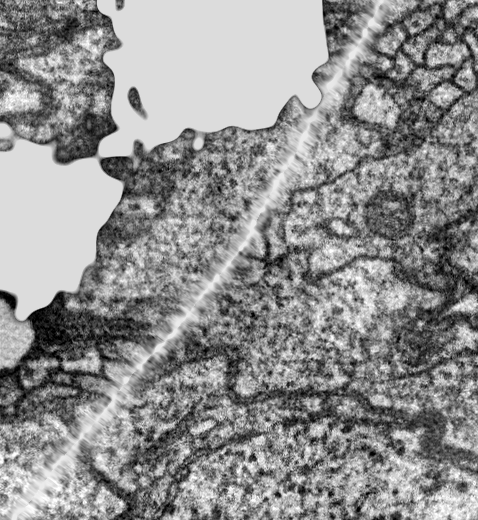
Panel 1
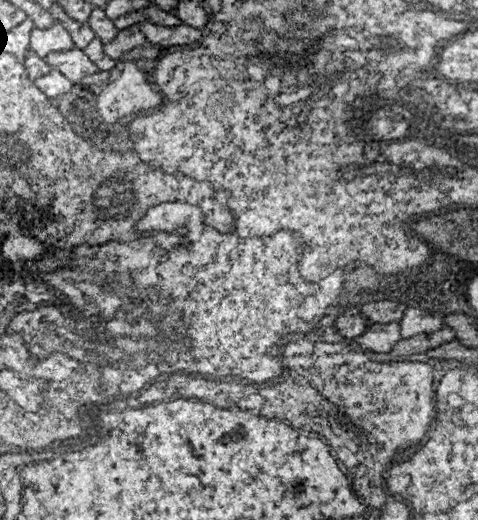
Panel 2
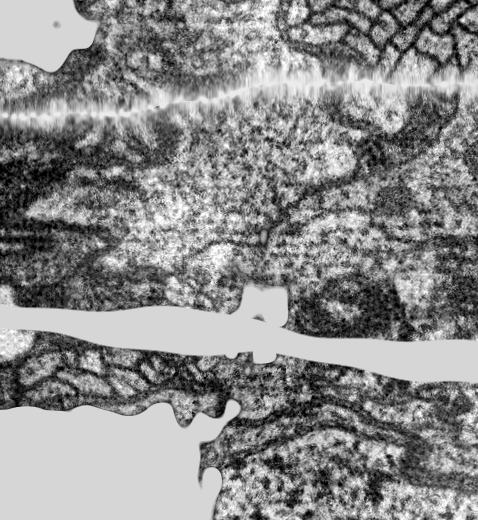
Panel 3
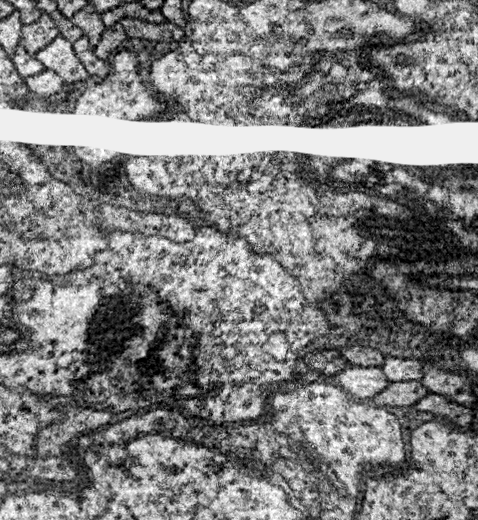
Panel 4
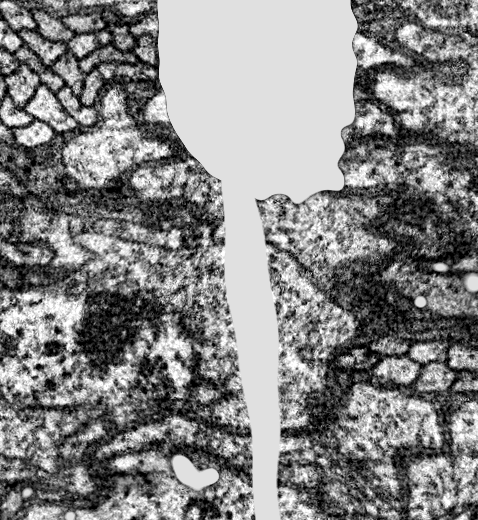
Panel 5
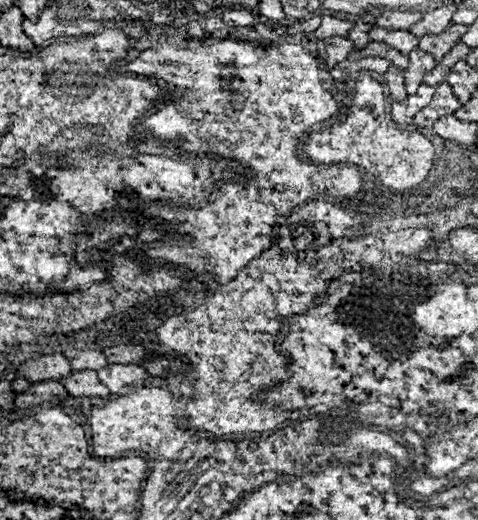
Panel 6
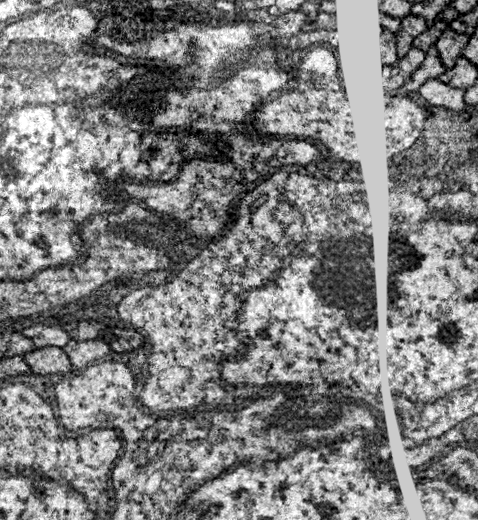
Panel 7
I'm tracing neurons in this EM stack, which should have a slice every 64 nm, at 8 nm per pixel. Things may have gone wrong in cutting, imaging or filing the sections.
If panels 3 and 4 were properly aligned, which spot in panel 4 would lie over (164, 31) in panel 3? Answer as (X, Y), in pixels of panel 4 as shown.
(308, 35)

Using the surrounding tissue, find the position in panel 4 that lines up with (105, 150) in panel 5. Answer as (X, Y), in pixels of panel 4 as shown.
(114, 104)

